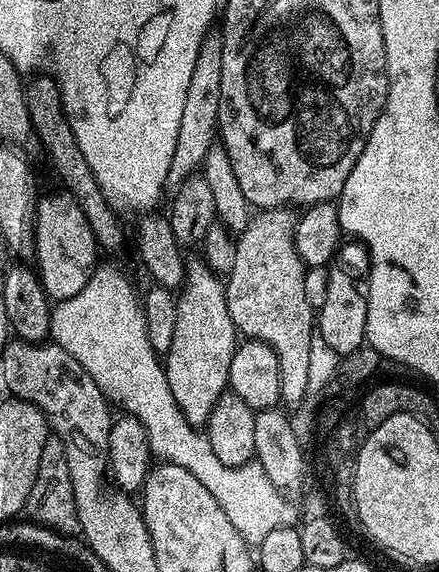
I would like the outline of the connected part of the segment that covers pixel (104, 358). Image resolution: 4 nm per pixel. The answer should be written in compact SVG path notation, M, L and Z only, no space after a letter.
M96 264L91 278L69 299L58 302L51 311L51 335L50 340L60 345L97 383L97 387L107 398L112 406L120 405L123 411L130 416L137 418L145 427L149 435L152 454L160 462L177 467L185 467L189 475L201 479L201 484L209 490L209 495L221 503L221 511L229 515L229 523L237 527L237 531L247 540L248 546L257 547L269 531L277 527L295 525L295 509L290 505L288 498L280 493L277 487L269 481L269 475L265 473L258 463L248 463L241 467L225 467L217 455L213 455L213 447L209 447L206 432L200 431L196 426L191 425L181 415L181 407L177 407L177 399L173 399L173 391L169 391L169 379L163 370L164 362L160 354L152 349L149 343L149 335L143 318L143 307L140 294L135 294L135 285L127 278L123 269L115 265Z

